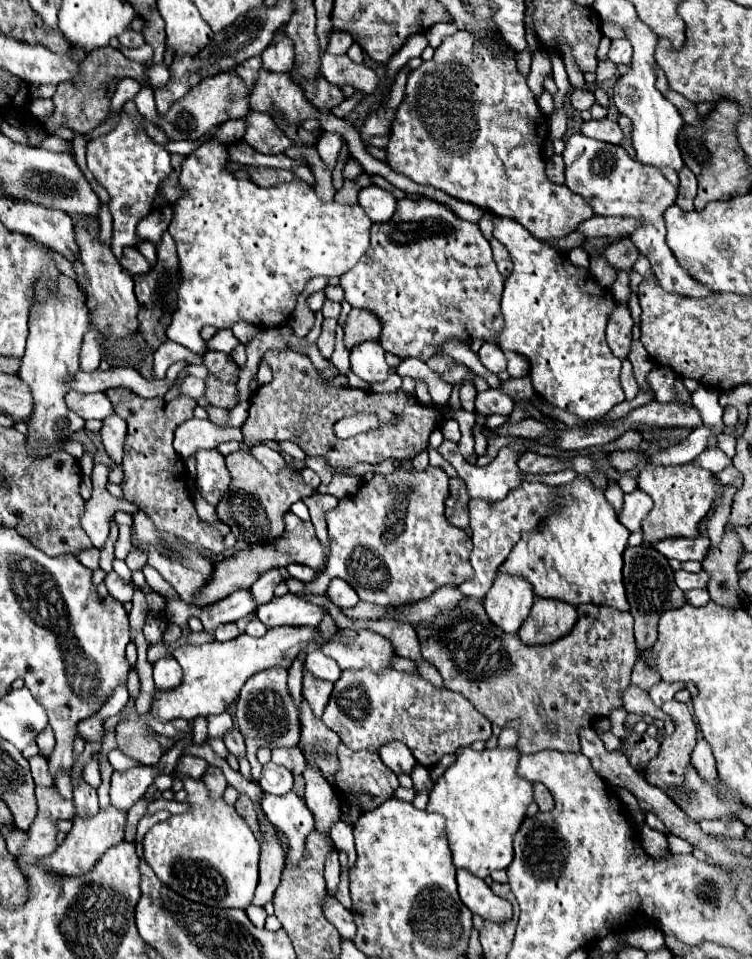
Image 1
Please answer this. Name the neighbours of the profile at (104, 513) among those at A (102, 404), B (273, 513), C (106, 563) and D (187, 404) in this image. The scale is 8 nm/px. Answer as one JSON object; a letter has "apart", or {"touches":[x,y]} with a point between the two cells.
{"A":"apart","B":"apart","C":{"touches":[108,534]},"D":{"touches":[131,503]}}

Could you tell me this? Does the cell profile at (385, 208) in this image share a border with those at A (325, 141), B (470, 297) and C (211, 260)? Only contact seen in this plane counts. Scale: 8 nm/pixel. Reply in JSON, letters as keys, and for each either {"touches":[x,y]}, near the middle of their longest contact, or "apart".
{"A":"apart","B":{"touches":[390,217]},"C":{"touches":[365,213]}}

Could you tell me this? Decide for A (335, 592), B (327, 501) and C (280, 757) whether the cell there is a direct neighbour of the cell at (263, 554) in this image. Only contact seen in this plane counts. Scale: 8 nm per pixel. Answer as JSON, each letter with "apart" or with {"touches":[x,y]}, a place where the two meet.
{"A":"apart","B":{"touches":[318,538]},"C":"apart"}

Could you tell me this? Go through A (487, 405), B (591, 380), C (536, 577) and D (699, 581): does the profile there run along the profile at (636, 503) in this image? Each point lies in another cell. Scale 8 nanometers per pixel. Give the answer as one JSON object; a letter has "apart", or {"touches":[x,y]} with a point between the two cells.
{"A":"apart","B":"apart","C":{"touches":[623,524]},"D":"apart"}

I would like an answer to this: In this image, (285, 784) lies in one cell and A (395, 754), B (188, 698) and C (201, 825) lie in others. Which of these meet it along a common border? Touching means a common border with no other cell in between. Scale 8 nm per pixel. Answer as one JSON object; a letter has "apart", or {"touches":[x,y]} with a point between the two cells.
{"A":"apart","B":"apart","C":"apart"}

